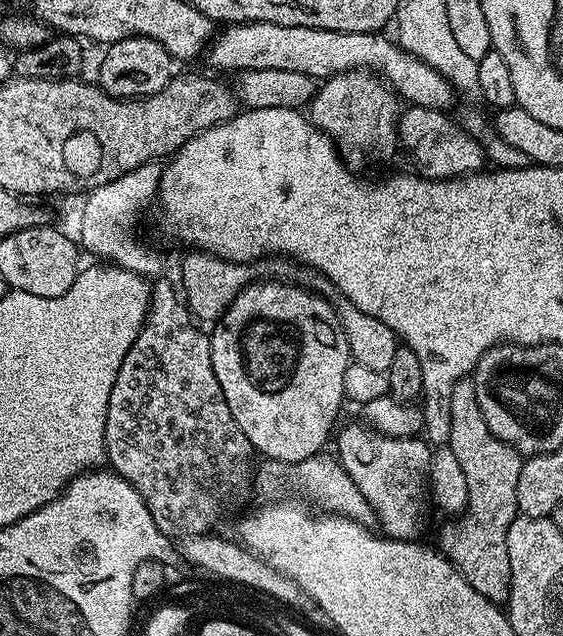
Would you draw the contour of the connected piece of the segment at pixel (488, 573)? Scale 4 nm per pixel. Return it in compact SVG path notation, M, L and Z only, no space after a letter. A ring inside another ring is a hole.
M473 379L461 380L450 395L450 442L448 447L460 461L464 478L468 478L468 506L459 524L450 524L442 532L440 551L454 563L458 573L470 583L472 590L484 594L492 603L502 606L510 598L508 566L508 530L520 514L516 502L516 482L524 463L522 453L508 442L496 438L484 420L480 401L476 398Z

